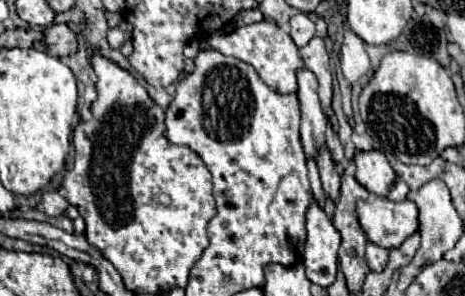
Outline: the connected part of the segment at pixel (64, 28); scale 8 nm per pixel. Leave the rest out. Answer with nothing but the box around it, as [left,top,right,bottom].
[43,24,77,56]

